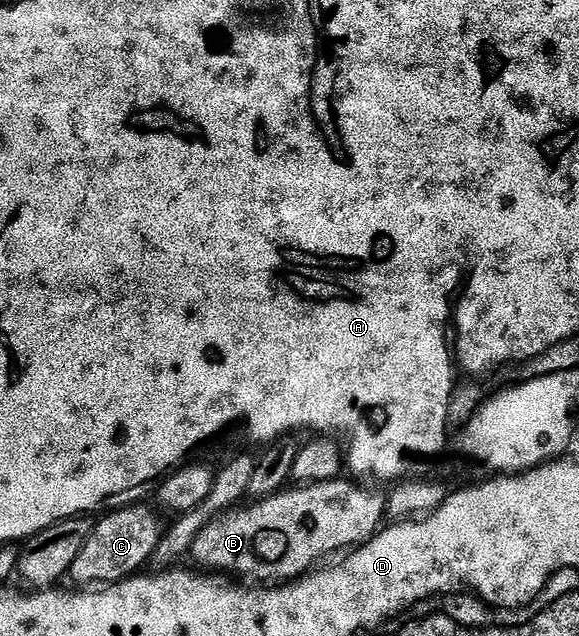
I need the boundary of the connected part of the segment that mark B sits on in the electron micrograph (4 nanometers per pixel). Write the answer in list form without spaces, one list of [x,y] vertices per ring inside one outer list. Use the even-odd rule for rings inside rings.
[[[346,477],[307,482],[305,485],[283,489],[276,495],[269,495],[267,499],[251,502],[251,507],[242,505],[237,509],[224,511],[211,523],[206,523],[204,529],[200,529],[194,544],[190,546],[189,558],[195,559],[199,568],[209,569],[214,573],[229,573],[234,577],[242,574],[243,580],[257,581],[262,585],[281,585],[293,581],[307,574],[317,564],[314,563],[317,559],[322,559],[333,551],[345,552],[347,549],[361,547],[373,535],[378,534],[386,515],[387,496],[377,495],[366,487],[369,486]]]

